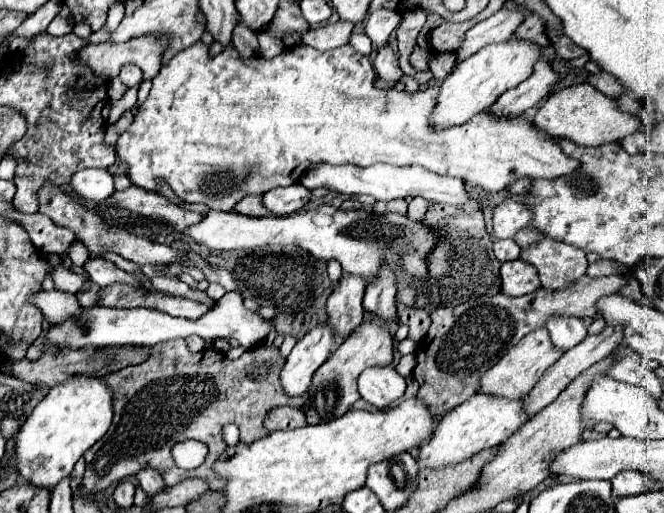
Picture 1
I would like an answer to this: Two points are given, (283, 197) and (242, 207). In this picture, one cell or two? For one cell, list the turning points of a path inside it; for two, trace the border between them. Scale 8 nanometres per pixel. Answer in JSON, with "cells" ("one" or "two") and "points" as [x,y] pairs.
{"cells":"two","points":[[262,197],[261,205],[264,208],[267,208],[270,214]]}

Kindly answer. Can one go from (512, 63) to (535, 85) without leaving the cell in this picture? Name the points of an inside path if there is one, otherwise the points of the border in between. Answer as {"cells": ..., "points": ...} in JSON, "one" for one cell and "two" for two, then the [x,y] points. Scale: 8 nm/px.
{"cells":"two","points":[[495,102],[498,101],[498,98],[502,97],[502,94],[515,88],[520,82],[530,77],[534,64],[540,60]]}

